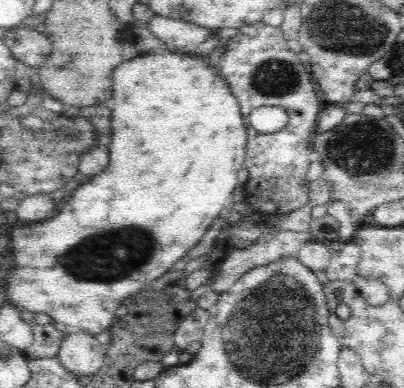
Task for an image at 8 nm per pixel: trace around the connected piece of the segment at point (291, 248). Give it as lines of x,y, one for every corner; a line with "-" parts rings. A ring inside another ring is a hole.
262,224
259,230
261,231
259,240
252,242
247,248
233,250
232,254
226,258
226,262
222,266
218,265
216,267
218,273
216,279
210,284
212,290
224,292
237,280
240,280
243,274
254,270
254,268
268,266
274,264
274,262
286,260
286,258
296,258
302,245
306,245
311,241
311,236
308,232
278,231
266,224

